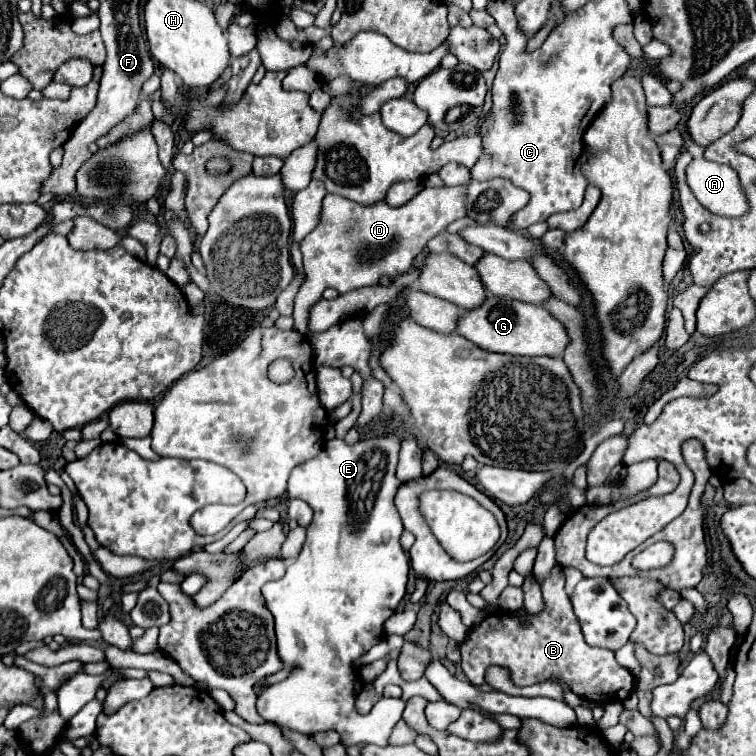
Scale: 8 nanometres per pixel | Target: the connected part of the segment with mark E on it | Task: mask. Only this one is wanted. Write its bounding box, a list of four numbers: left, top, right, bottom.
[256,434,410,746]

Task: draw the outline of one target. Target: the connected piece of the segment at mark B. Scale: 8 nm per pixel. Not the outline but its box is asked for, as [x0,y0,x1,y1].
[460,564,634,702]

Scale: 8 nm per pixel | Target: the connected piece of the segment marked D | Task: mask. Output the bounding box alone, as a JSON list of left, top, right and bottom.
[292,186,466,330]

